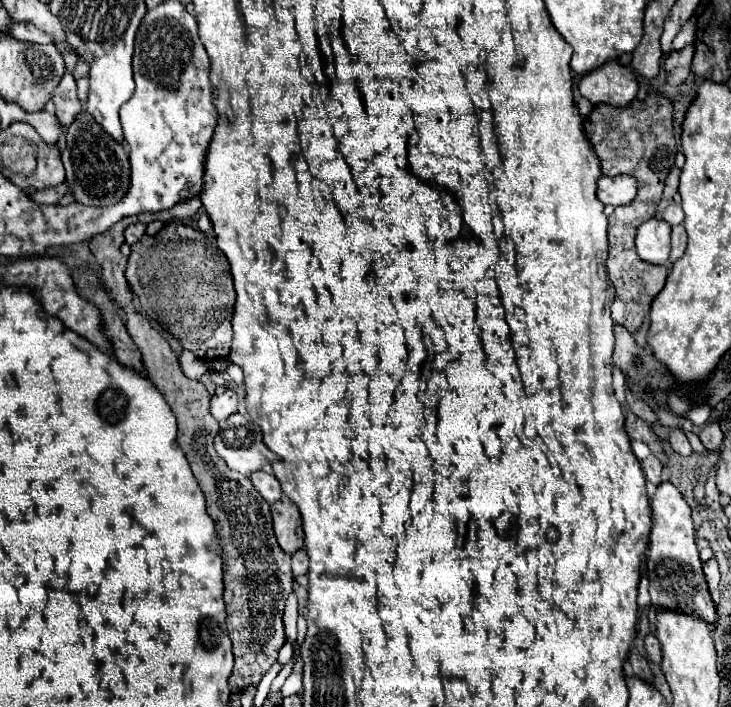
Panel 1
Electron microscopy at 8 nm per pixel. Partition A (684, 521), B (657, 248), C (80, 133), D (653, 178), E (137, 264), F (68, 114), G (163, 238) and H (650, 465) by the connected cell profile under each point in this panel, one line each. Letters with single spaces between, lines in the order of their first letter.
A
B
C
D
E G
F
H

